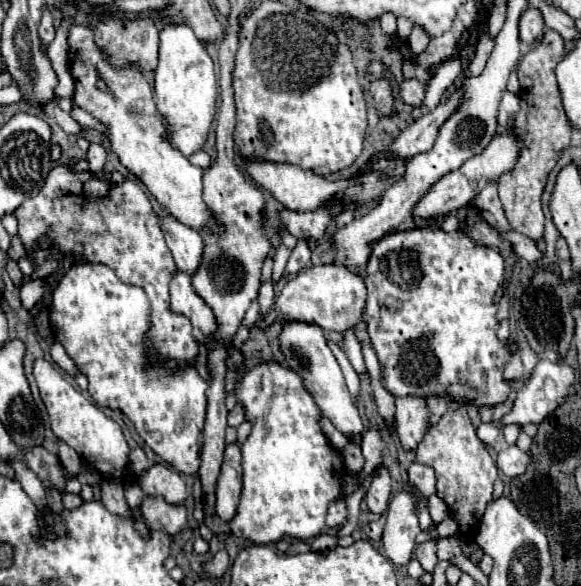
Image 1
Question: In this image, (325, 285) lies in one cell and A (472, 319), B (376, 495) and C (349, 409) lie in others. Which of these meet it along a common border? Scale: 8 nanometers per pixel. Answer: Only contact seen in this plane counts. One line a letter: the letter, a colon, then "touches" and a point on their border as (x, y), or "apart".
A: touches (366, 290)
B: apart
C: touches (306, 321)

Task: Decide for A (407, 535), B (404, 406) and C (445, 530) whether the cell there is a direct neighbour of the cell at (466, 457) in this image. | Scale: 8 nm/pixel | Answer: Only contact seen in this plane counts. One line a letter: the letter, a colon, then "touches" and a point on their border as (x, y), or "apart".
A: apart
B: touches (422, 437)
C: touches (457, 522)

